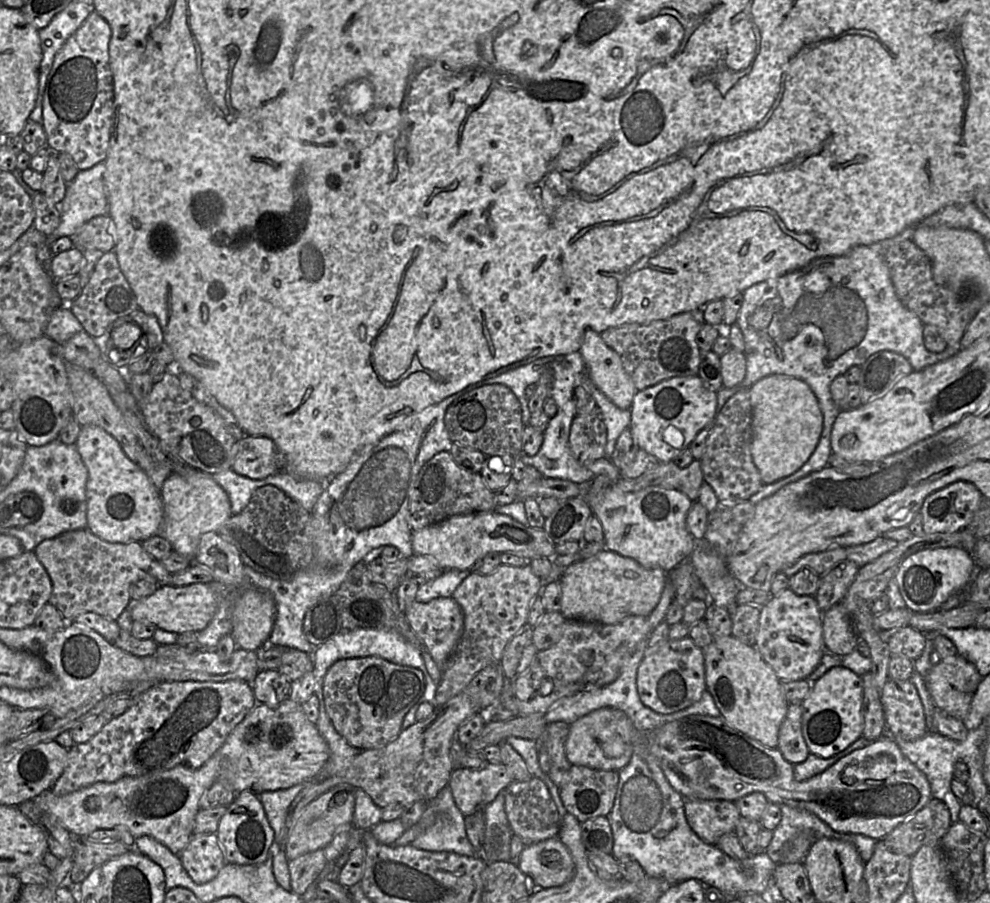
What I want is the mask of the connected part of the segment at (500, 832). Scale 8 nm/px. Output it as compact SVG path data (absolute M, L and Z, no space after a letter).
M502 790L483 810L485 820L484 844L481 856L487 862L510 861L510 840L513 835L504 809Z

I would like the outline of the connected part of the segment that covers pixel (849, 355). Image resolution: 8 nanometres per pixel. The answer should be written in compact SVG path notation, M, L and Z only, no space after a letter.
M905 232L870 245L855 246L843 255L819 257L800 268L758 282L743 291L743 303L735 322L742 331L745 343L745 377L738 386L732 388L722 386L717 391L717 412L740 388L749 388L768 375L783 374L806 382L817 397L823 414L823 428L819 442L809 459L793 474L772 484L764 484L748 500L750 503L756 505L785 485L819 471L829 464L832 454L831 431L840 412L838 405L832 399L830 384L838 375L844 374L852 366L861 367L871 355L884 350L904 356L914 371L947 360L961 350L960 345L952 345L947 346L941 353L928 351L923 339L924 324L900 302L895 293L884 255L891 246L903 240L912 240L912 236L913 232Z

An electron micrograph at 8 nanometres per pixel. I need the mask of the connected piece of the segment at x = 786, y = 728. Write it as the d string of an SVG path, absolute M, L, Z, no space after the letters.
M801 703L788 704L786 717L779 729L777 748L793 765L805 761L810 754L802 735Z

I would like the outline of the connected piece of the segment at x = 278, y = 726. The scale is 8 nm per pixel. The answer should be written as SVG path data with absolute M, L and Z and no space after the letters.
M287 698L283 702L271 701L271 705L260 703L257 704L244 719L232 730L228 735L225 742L221 747L199 768L191 768L184 764L178 764L175 767L168 770L155 770L146 775L139 777L124 776L114 782L96 782L90 786L81 788L63 796L55 795L50 789L42 792L33 800L35 803L45 812L53 815L71 834L77 834L82 836L88 836L90 833L97 829L111 829L118 825L125 826L134 838L140 836L150 836L163 845L165 845L173 854L179 856L183 849L189 843L192 835L195 823L195 817L200 810L200 799L205 791L218 779L226 779L236 793L242 791L249 791L256 795L265 791L275 791L279 789L290 788L296 784L304 781L311 781L315 777L322 767L325 765L329 758L329 747L325 739L321 736L320 732L316 728L316 724L311 723L305 715L302 704L297 703L290 698Z

